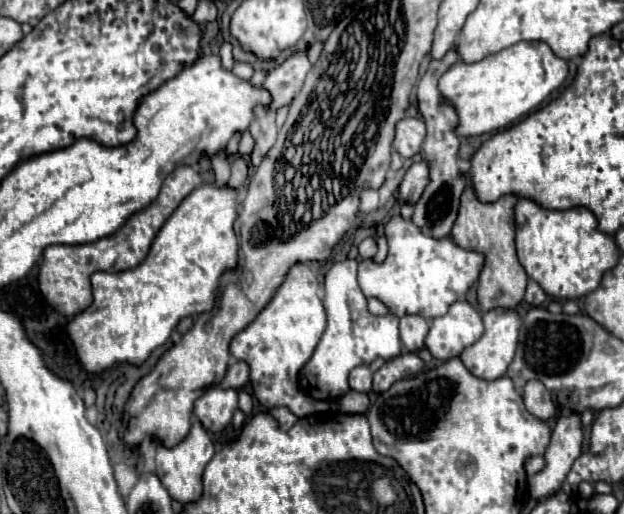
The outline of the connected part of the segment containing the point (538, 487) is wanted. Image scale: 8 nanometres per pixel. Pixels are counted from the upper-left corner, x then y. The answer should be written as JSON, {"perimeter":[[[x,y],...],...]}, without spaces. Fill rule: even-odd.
{"perimeter":[[[571,412],[569,416],[561,416],[553,430],[549,448],[545,452],[547,466],[539,474],[529,478],[529,490],[533,498],[545,498],[555,494],[565,476],[569,474],[573,462],[583,450],[583,424],[581,414]]]}

